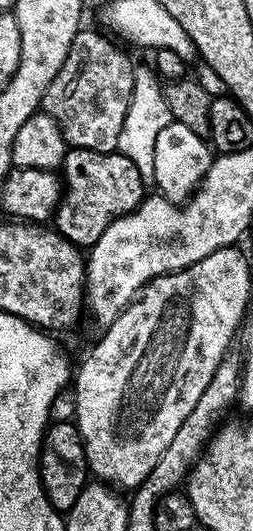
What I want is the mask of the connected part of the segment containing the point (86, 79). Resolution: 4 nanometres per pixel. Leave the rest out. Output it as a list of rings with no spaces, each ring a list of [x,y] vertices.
[[[81,30],[76,33],[74,42],[70,42],[70,54],[62,62],[62,70],[50,82],[44,95],[43,111],[48,113],[64,135],[65,145],[72,148],[85,148],[95,152],[115,152],[118,149],[118,134],[122,134],[122,122],[126,122],[126,110],[134,90],[134,64],[128,61],[124,52],[119,52],[100,32]]]

